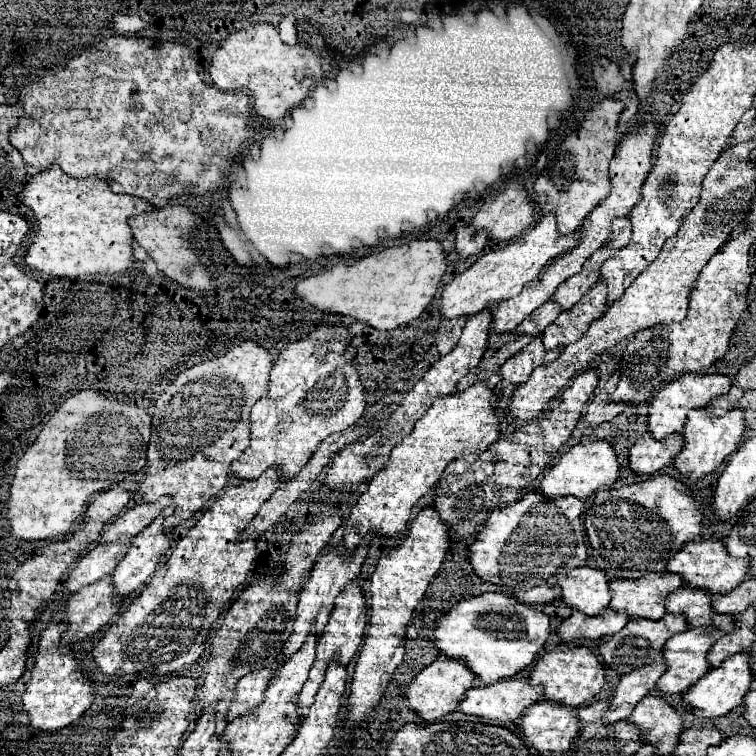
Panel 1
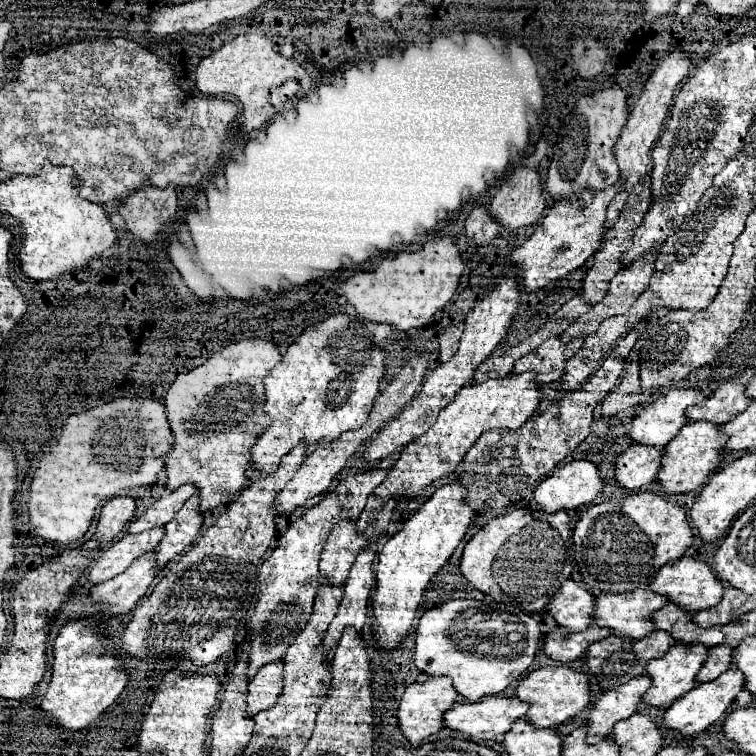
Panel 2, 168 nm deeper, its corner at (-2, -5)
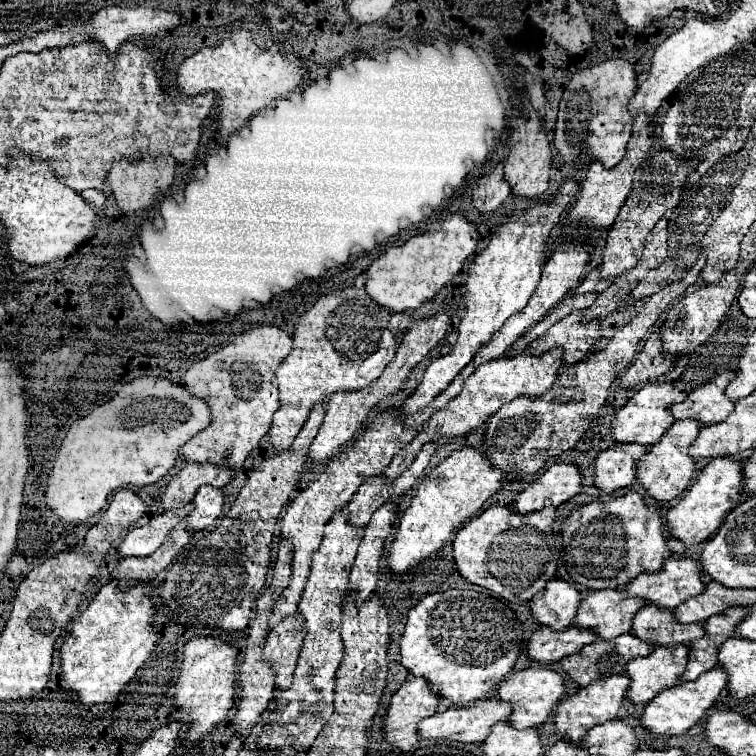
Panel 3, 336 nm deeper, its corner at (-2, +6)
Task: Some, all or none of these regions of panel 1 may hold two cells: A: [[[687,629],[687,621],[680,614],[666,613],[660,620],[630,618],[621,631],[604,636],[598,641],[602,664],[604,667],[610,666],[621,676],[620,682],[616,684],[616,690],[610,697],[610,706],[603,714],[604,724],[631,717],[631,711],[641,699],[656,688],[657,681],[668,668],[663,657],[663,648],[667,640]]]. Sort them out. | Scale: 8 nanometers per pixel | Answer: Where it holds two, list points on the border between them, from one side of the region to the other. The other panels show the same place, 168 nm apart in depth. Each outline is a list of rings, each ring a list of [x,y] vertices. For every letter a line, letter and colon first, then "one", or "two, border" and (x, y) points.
A: two, border (664, 659), (635, 667), (620, 675)

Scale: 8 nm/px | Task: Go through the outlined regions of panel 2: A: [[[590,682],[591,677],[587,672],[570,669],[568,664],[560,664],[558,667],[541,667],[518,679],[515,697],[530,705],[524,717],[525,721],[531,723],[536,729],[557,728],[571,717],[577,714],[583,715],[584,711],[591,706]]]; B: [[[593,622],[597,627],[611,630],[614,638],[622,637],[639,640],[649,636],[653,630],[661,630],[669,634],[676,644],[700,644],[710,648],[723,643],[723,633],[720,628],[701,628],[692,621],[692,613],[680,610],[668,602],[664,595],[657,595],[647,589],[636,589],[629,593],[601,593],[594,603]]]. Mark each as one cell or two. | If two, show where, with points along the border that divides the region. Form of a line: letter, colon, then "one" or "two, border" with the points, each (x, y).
A: one
B: two, border (668, 602), (649, 616), (655, 628)

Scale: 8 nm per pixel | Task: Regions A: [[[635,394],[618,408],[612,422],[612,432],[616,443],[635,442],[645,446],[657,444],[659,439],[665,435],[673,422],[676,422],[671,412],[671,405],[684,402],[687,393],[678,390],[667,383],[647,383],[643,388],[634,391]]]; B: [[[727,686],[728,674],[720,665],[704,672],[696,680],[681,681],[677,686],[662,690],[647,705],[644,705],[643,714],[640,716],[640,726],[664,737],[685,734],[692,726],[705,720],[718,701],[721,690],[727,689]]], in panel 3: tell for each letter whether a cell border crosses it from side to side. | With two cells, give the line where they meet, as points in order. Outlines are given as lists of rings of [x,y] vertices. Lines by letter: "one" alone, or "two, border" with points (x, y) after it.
A: one
B: one

